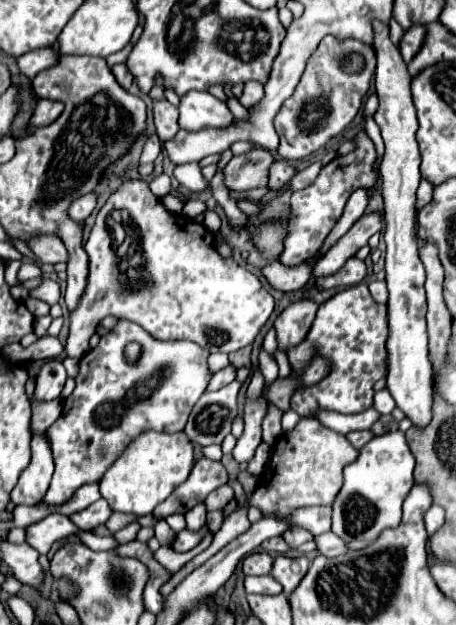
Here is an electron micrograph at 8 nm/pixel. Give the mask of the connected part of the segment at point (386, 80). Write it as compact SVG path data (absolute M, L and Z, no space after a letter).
M376 22L376 94L380 106L374 114L380 126L386 152L380 164L382 198L384 198L384 242L386 242L386 282L388 282L388 390L396 400L396 406L412 420L414 426L426 426L432 408L432 362L428 354L426 332L426 294L424 294L424 266L418 256L416 240L416 188L420 184L420 152L416 142L416 110L410 92L410 80L406 62L400 58L400 50L390 40L390 28Z

